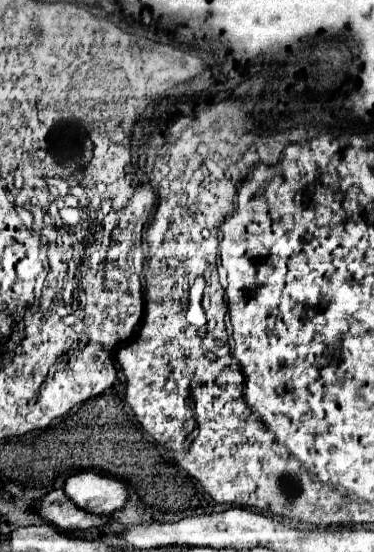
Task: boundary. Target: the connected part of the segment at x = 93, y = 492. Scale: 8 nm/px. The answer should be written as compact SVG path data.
M79 472L67 478L63 490L77 508L99 516L113 514L127 500L127 488L121 480L97 472Z

